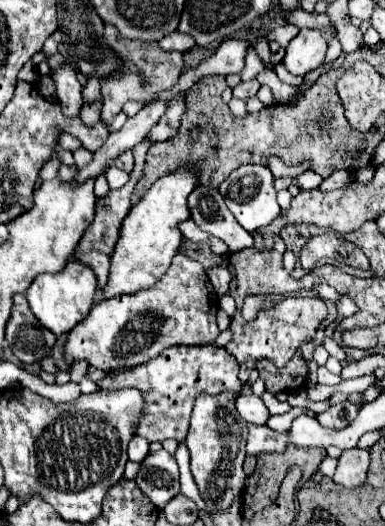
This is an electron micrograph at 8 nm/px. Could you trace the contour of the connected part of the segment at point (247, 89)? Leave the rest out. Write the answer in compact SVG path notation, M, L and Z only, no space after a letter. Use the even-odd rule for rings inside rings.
M254 78L254 80L248 80L248 82L240 82L232 92L234 92L234 98L248 100L250 96L256 96L258 88L260 88L260 82Z

